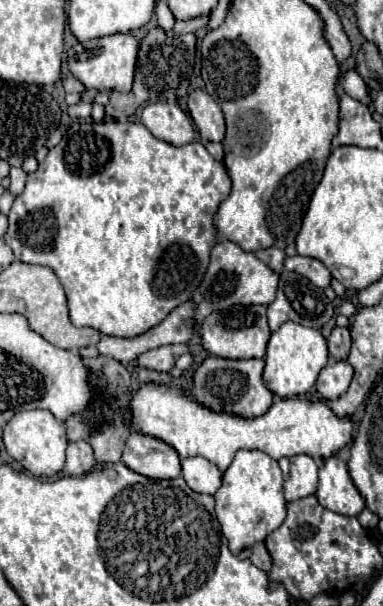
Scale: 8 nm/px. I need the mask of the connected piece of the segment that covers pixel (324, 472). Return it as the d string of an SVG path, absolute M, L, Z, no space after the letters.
M339 456L325 460L325 466L319 470L319 488L315 496L323 508L339 512L341 516L359 516L365 508L363 496L349 478L347 462Z

